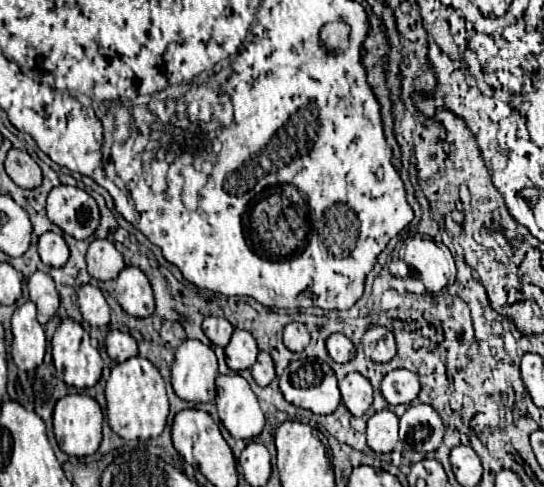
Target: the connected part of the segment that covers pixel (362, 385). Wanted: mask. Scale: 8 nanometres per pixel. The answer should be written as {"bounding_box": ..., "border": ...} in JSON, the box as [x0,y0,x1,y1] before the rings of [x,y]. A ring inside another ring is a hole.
{"bounding_box":[338,373,374,417],"border":[[[348,373],[344,377],[344,381],[338,383],[338,387],[340,387],[340,393],[342,393],[344,405],[348,407],[348,411],[352,415],[360,417],[370,409],[374,389],[372,389],[370,381],[362,373]]]}

